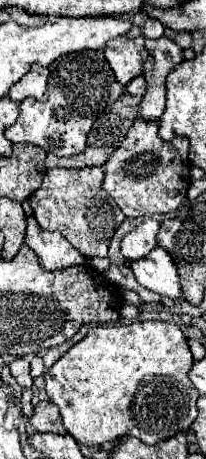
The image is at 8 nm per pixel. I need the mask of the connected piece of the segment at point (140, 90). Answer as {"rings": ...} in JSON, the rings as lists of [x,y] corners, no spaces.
{"rings":[[[136,76],[134,80],[130,80],[130,84],[126,86],[126,92],[128,94],[134,94],[134,96],[144,96],[144,92],[146,92],[144,76]]]}

